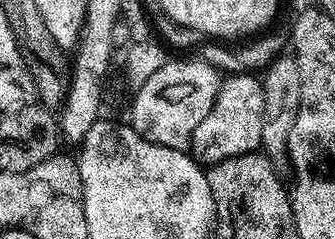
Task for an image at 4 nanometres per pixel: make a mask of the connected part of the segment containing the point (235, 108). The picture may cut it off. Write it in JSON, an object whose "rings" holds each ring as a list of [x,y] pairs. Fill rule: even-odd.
{"rings":[[[227,74],[219,82],[218,96],[204,116],[204,121],[196,125],[196,133],[190,138],[189,154],[199,164],[213,165],[228,157],[248,155],[257,152],[262,145],[260,129],[264,113],[264,93],[261,78],[253,74]]]}

